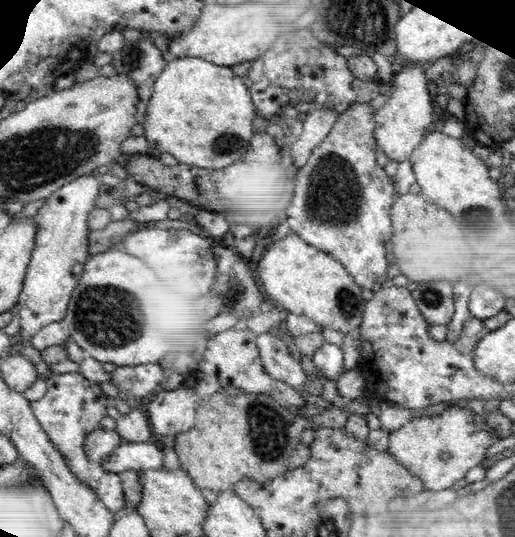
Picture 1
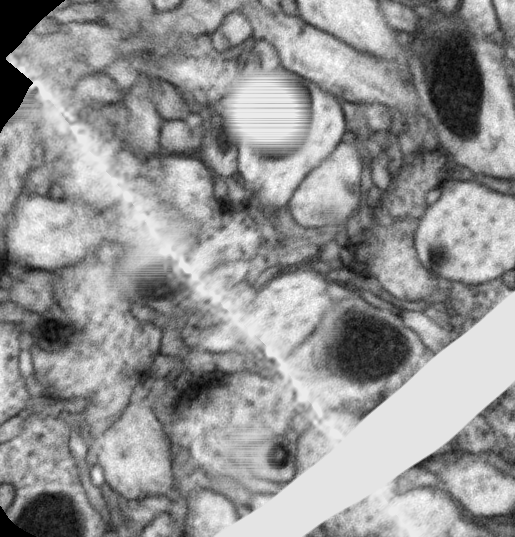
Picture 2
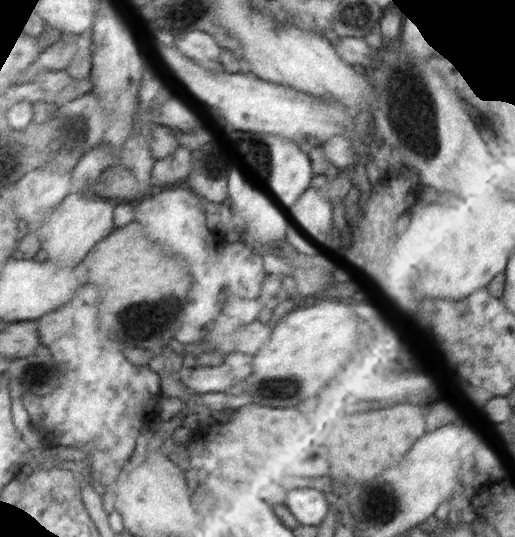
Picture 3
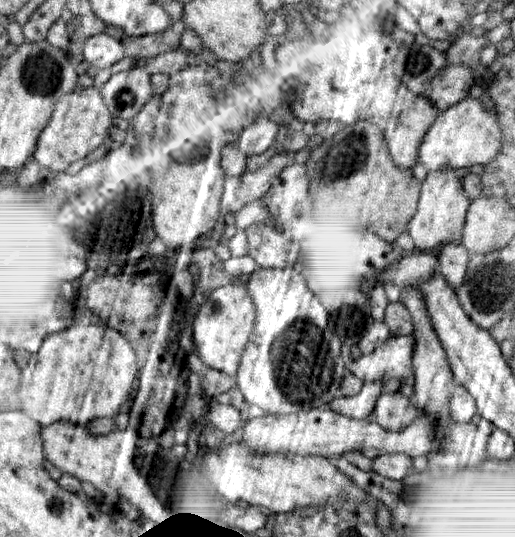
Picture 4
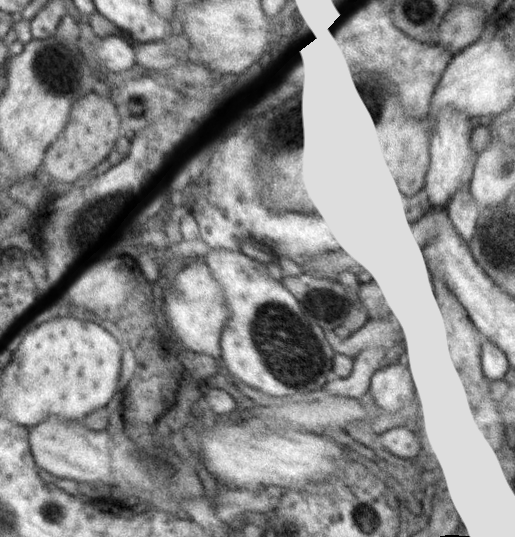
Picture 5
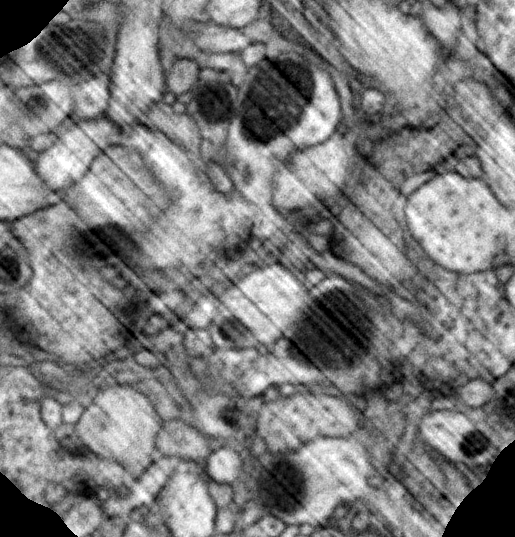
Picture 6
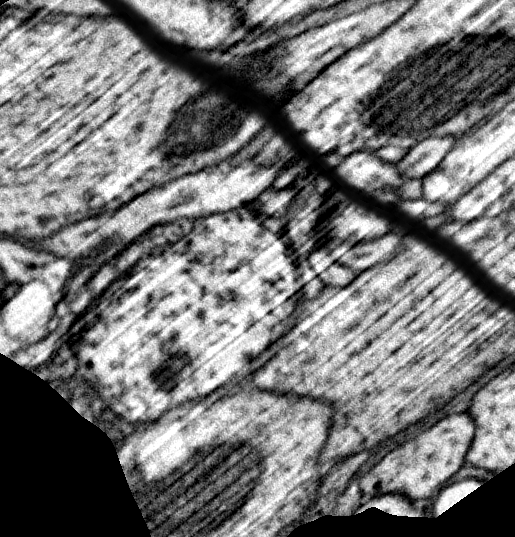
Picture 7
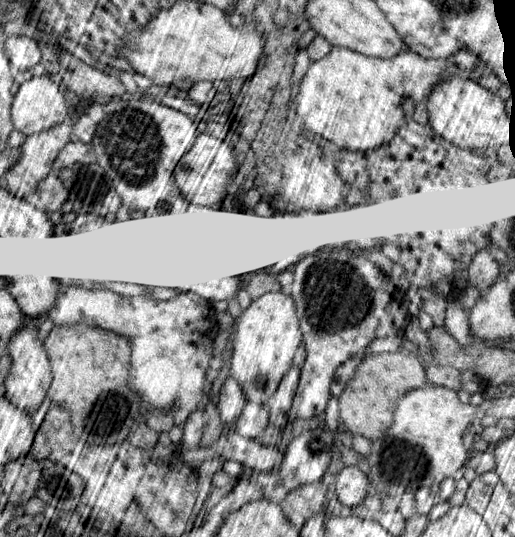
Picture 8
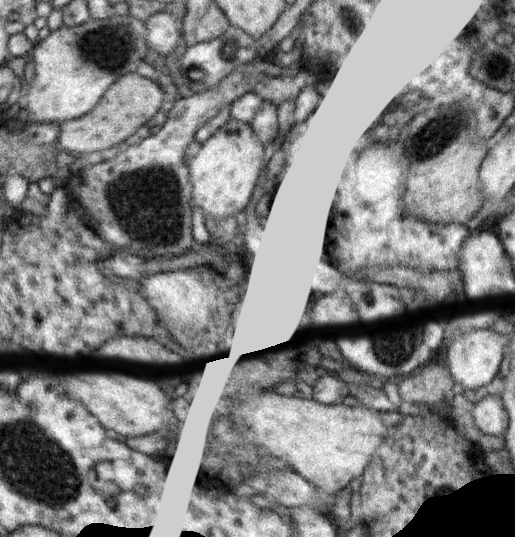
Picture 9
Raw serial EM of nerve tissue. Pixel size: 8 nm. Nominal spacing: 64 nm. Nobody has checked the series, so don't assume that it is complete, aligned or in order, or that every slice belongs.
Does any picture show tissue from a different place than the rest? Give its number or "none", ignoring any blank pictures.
7

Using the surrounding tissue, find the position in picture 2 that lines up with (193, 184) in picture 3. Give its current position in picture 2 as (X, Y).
(203, 157)

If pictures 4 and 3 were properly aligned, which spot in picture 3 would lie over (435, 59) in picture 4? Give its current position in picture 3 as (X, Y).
(12, 372)

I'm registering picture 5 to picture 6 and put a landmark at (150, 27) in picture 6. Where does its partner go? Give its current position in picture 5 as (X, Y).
(469, 302)

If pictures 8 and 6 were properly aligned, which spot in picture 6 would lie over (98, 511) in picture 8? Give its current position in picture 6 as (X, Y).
(22, 307)

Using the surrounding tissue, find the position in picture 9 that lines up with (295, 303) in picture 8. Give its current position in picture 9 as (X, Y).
(189, 200)

